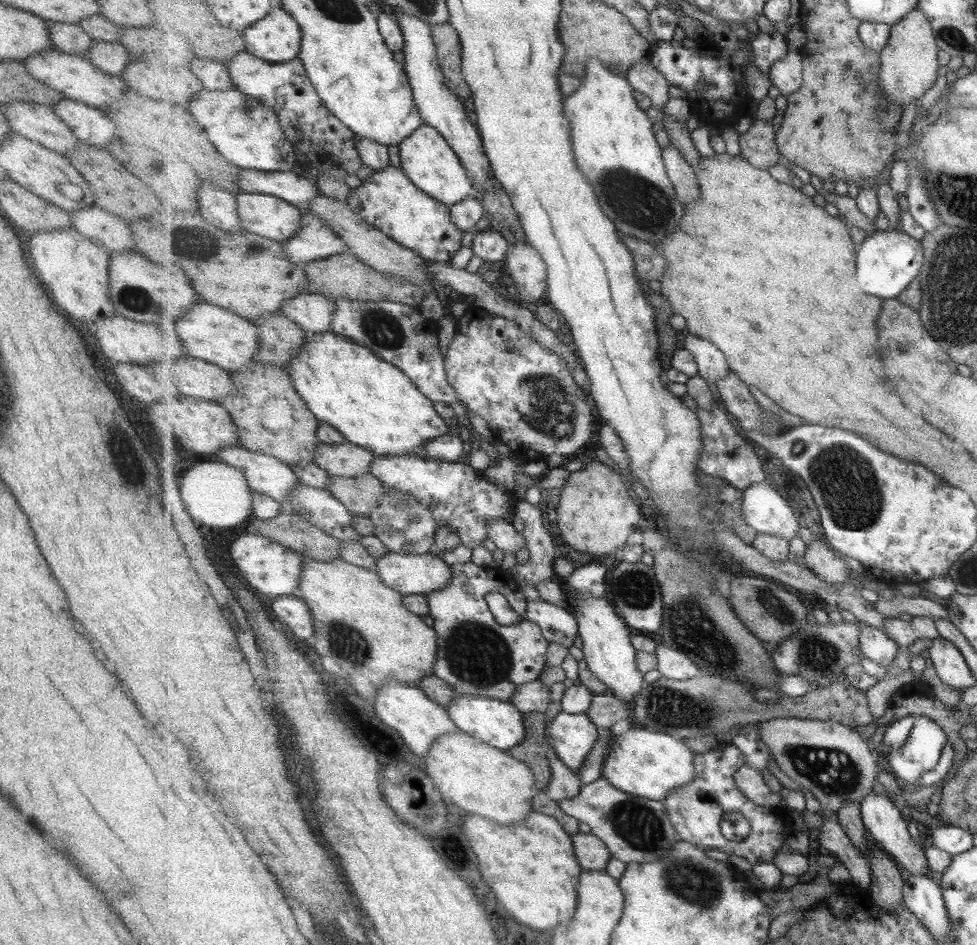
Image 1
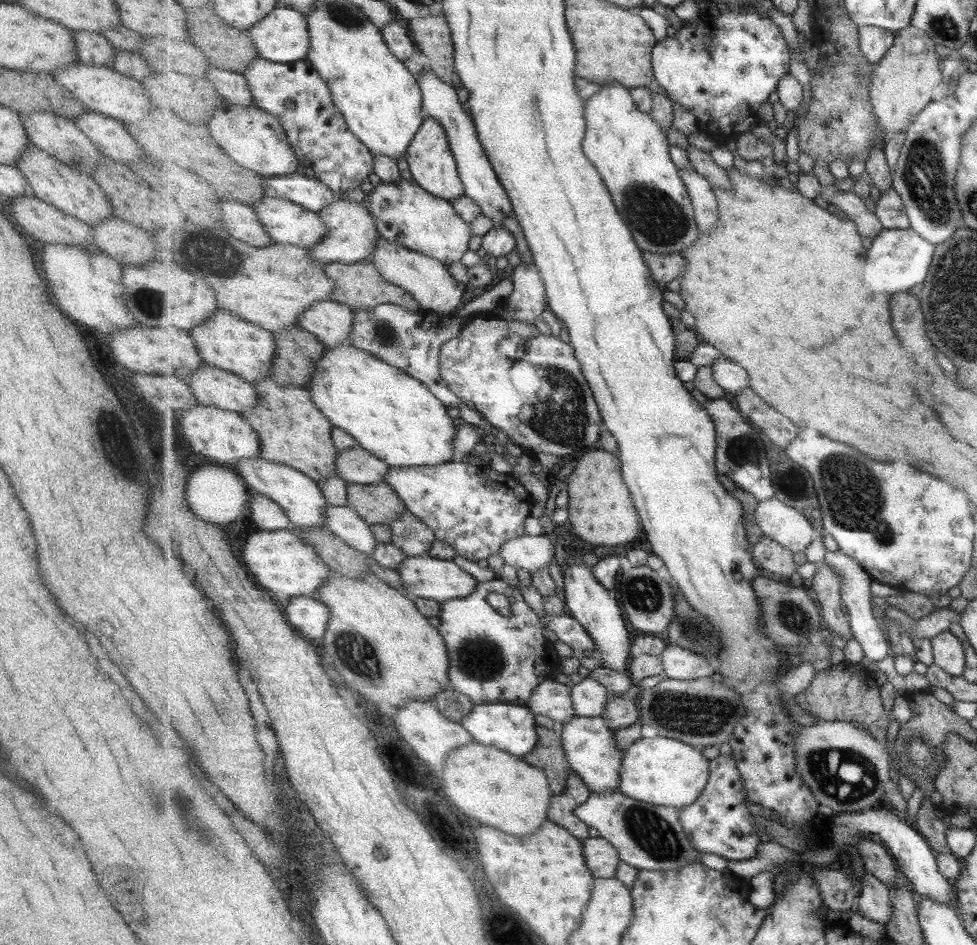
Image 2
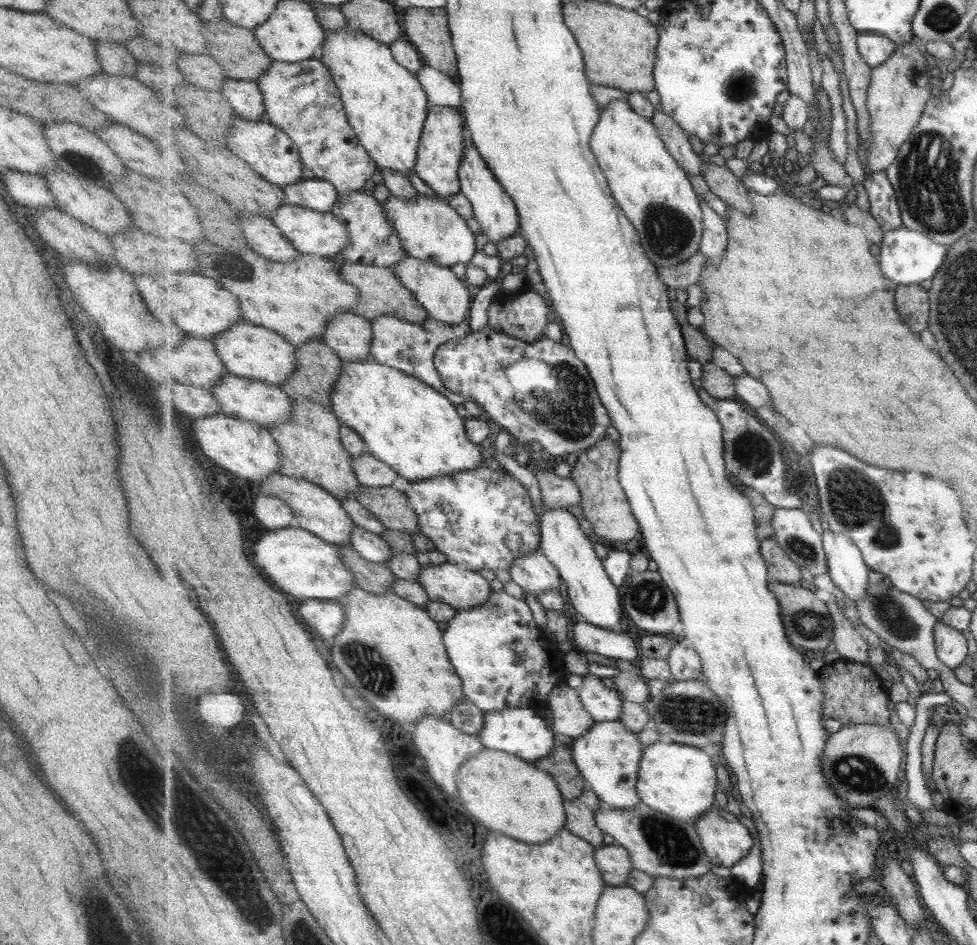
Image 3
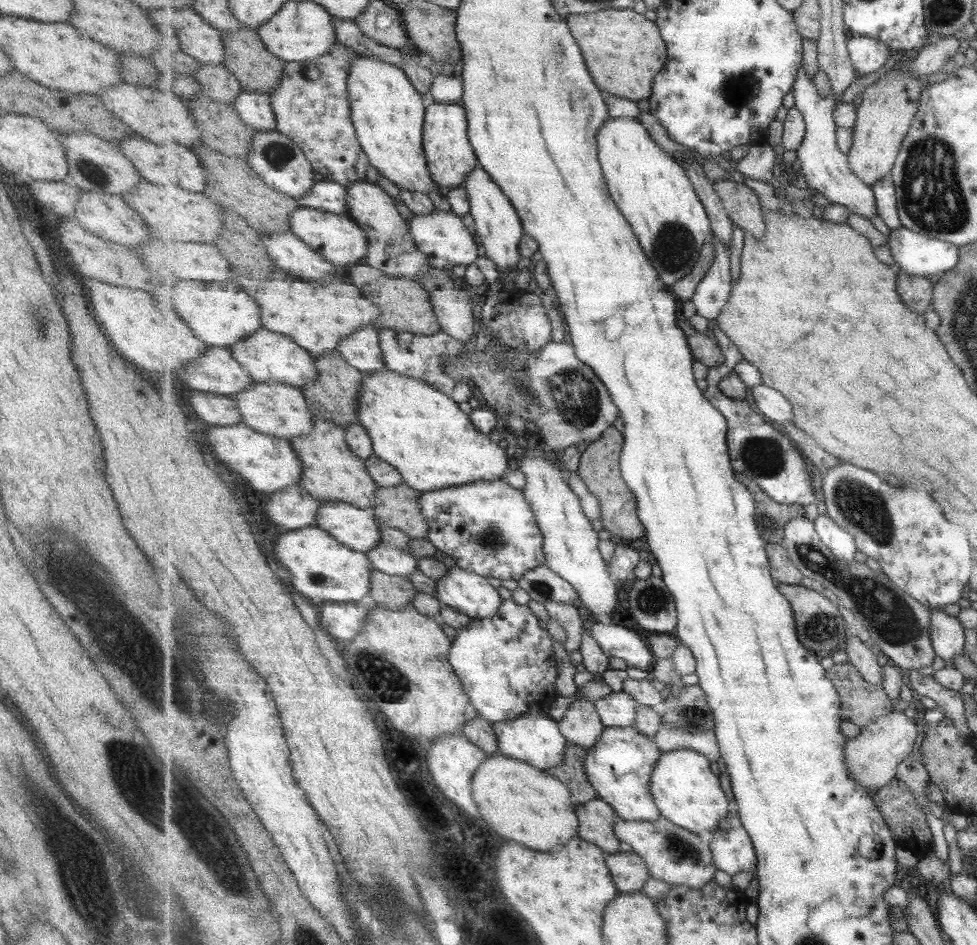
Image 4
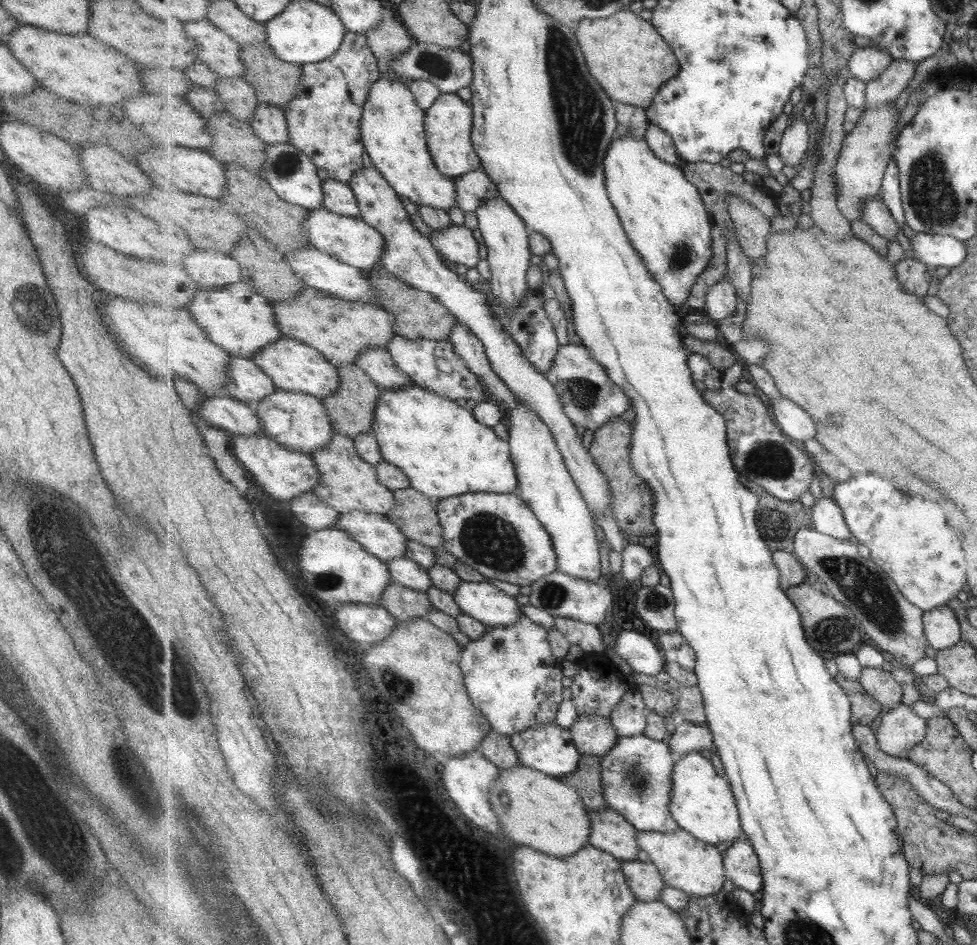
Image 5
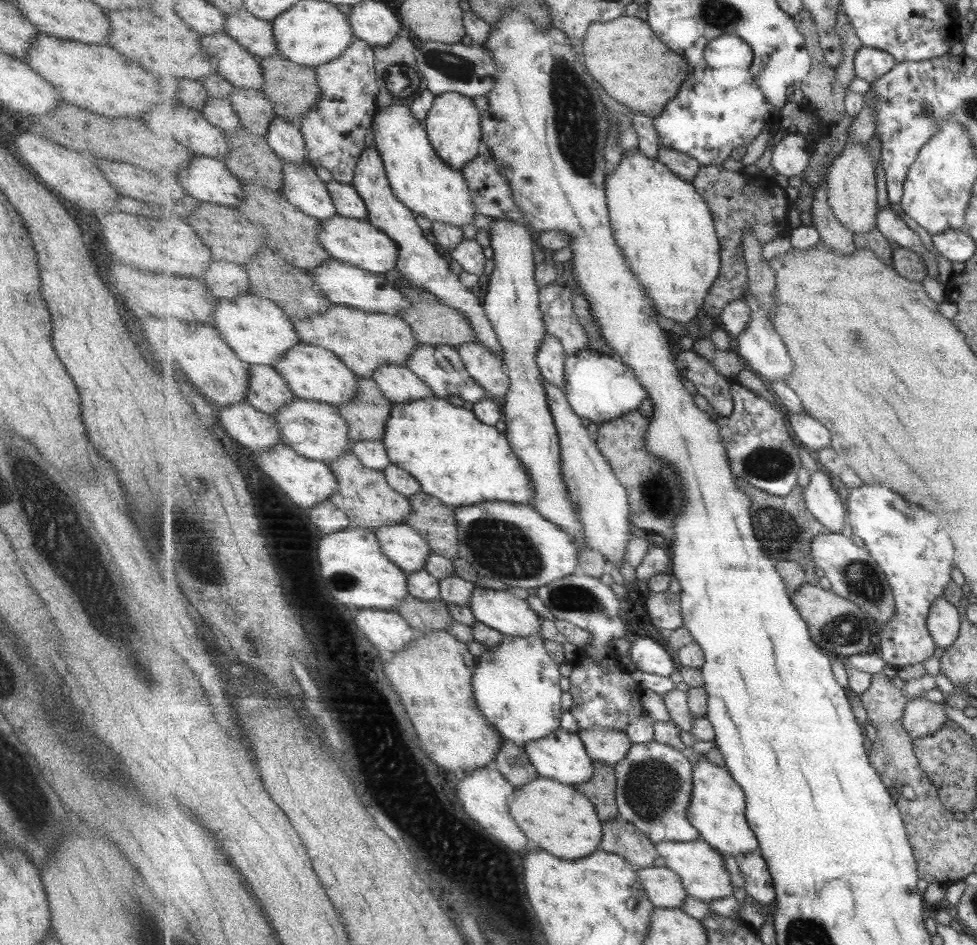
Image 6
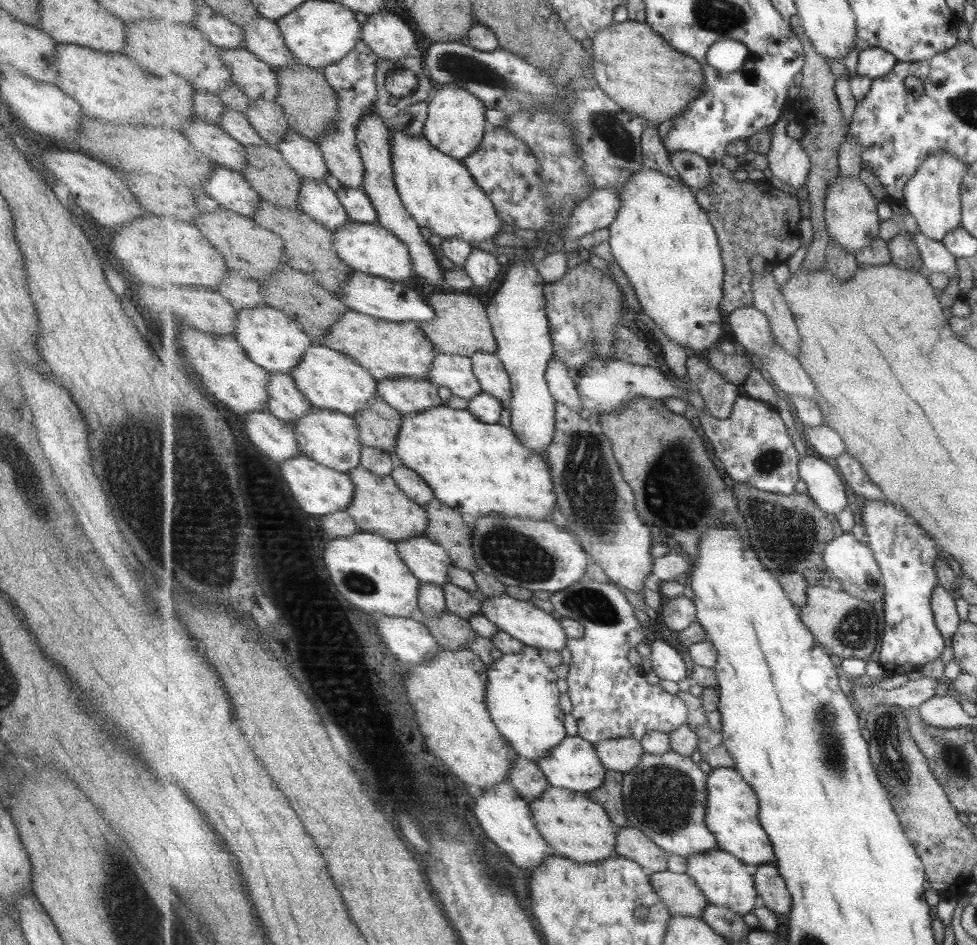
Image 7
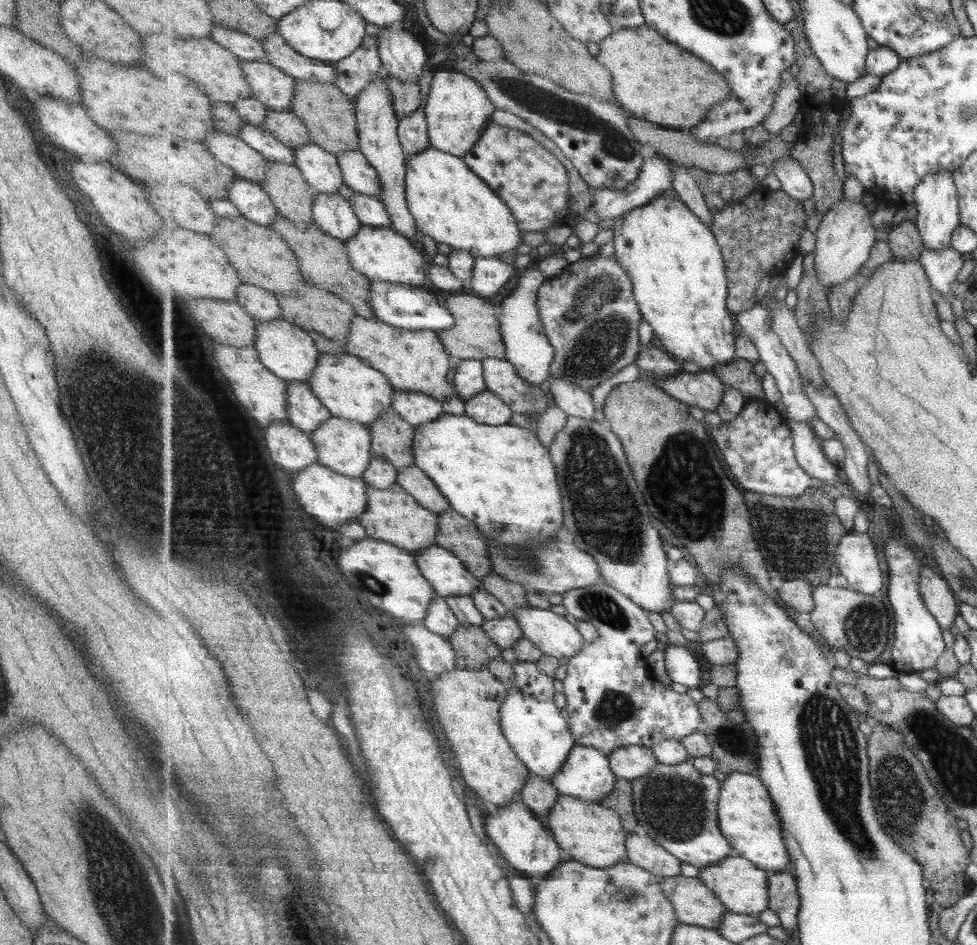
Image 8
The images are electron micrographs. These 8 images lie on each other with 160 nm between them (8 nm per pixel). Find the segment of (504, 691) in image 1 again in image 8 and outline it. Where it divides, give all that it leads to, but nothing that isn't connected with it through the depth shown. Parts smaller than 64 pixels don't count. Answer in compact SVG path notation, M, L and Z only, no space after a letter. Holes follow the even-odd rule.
M513 662L514 677L503 702L502 729L520 759L537 776L551 780L562 771L563 763L576 743L570 723L555 704L555 677L540 670L535 662Z

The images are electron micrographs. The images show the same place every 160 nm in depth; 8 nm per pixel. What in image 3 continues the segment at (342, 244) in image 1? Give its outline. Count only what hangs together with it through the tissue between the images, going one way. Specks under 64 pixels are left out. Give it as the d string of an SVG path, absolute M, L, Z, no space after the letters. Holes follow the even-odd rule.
M364 190L351 192L347 196L342 196L337 204L334 204L332 214L347 225L350 233L350 243L339 253L345 262L363 263L367 266L378 266L394 268L394 266L408 256L403 248L402 240L395 233L395 228L391 225L390 218L387 217L386 209L377 201L377 198L365 194Z

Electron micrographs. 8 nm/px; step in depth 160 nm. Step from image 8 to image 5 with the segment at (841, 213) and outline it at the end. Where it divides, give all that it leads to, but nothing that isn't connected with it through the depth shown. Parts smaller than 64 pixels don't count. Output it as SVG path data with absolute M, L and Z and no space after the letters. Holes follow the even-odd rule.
M893 104L875 108L864 108L857 126L847 134L835 172L837 203L840 212L850 222L863 219L862 204L871 196L881 195L882 183L887 169L896 153L896 140L893 137L901 116Z

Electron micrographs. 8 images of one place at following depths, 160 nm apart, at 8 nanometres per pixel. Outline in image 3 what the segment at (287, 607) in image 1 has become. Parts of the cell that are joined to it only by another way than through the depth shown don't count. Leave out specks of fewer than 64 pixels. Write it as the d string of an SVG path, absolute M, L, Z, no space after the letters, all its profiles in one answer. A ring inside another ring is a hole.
M313 599L302 604L298 611L309 629L317 632L323 640L329 640L333 644L333 638L343 630L345 624L342 600Z

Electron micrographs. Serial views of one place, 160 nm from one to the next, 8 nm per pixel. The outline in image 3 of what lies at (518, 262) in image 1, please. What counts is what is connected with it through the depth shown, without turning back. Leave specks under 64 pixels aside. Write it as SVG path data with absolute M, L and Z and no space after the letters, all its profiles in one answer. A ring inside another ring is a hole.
M529 280L527 288L521 288L520 292L519 298L509 304L499 303L499 294L503 292L497 292L489 308L487 325L531 343L544 334L543 328L552 317L552 306L547 305L545 298L533 289Z

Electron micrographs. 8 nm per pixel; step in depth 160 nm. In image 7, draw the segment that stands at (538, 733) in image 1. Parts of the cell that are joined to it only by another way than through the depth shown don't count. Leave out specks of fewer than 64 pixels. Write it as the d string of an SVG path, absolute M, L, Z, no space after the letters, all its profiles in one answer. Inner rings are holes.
M608 770L605 783L587 795L597 804L603 805L617 828L629 826L627 820L626 803L623 798L624 774Z

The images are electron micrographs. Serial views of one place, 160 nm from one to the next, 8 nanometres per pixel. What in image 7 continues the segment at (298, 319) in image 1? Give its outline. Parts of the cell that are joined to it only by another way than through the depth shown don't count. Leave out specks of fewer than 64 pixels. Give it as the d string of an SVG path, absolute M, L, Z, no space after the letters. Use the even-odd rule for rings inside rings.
M403 377L378 381L377 394L403 415L411 415L443 405L437 387L425 379Z

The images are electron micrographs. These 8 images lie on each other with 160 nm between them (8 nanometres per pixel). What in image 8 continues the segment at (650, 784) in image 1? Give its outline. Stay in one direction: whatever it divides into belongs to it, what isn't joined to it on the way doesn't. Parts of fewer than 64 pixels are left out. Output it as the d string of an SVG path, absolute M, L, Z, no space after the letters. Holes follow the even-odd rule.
M733 772L722 784L718 804L719 826L731 846L743 858L769 873L791 871L792 862L782 833L782 821L767 786L759 776L741 772Z

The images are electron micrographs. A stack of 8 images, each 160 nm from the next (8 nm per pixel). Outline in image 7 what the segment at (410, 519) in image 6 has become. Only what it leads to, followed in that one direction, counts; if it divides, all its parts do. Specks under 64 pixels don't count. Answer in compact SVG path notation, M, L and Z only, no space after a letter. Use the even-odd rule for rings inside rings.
M437 498L431 499L423 507L430 517L424 536L443 545L456 567L471 572L479 569L472 547L472 525L463 520L460 512Z

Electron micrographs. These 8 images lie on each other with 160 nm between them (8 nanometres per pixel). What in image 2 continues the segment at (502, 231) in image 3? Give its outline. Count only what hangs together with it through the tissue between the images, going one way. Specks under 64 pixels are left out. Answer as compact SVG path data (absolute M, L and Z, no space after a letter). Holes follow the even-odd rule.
M425 62L425 67L426 69L418 77L419 84L422 87L425 113L428 117L438 120L443 128L446 128L460 178L466 188L466 195L475 199L481 205L482 215L489 218L495 227L501 227L509 216L515 216L514 205L502 182L499 181L494 165L491 164L490 158L486 156L486 149L482 141L479 140L474 117L469 116L465 112L465 108L461 106L456 87L447 84L427 62Z

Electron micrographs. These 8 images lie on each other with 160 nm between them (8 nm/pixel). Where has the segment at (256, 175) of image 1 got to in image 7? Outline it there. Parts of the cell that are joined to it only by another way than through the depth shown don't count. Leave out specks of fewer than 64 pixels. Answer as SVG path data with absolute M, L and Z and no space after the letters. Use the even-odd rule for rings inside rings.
M342 187L337 191L338 197L348 210L350 221L359 223L377 223L378 210L375 210L373 201L365 193L365 189Z

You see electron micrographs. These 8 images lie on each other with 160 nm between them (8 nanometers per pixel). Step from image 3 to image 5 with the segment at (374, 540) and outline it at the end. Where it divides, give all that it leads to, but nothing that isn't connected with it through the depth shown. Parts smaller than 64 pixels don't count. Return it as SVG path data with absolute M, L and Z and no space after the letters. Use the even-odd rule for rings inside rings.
M403 555L387 563L393 582L426 593L433 588L434 580L430 572L410 557Z

